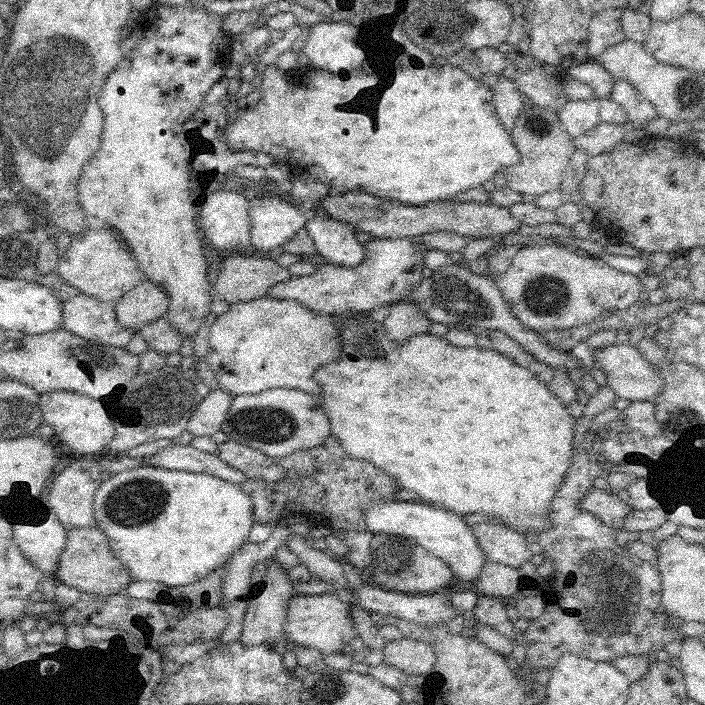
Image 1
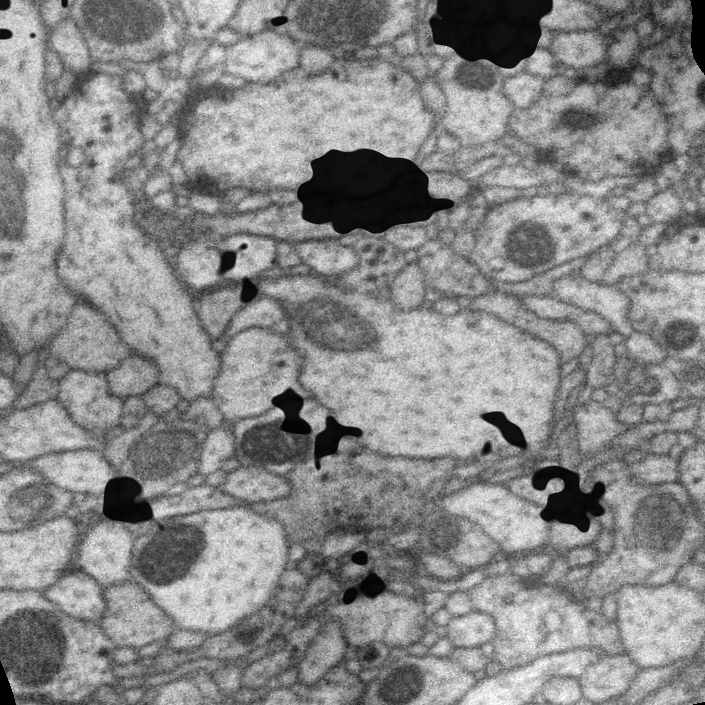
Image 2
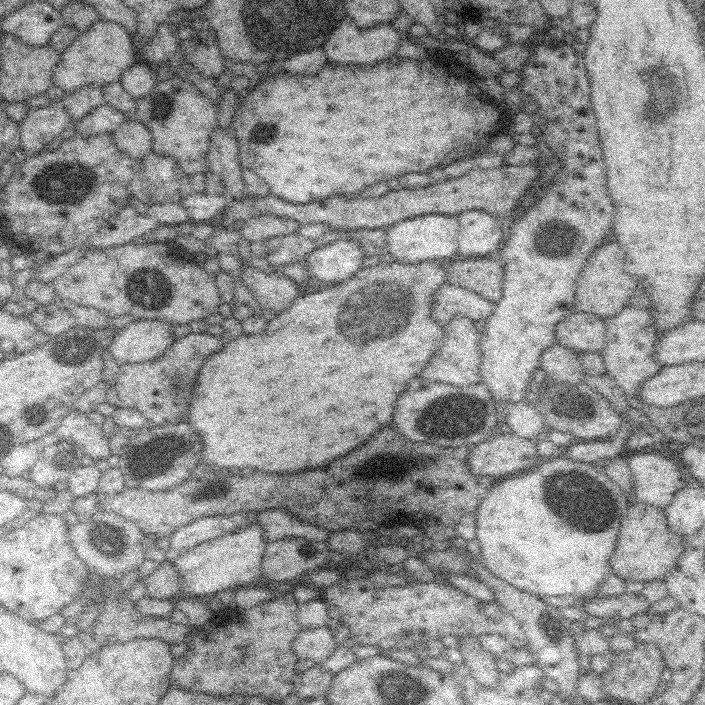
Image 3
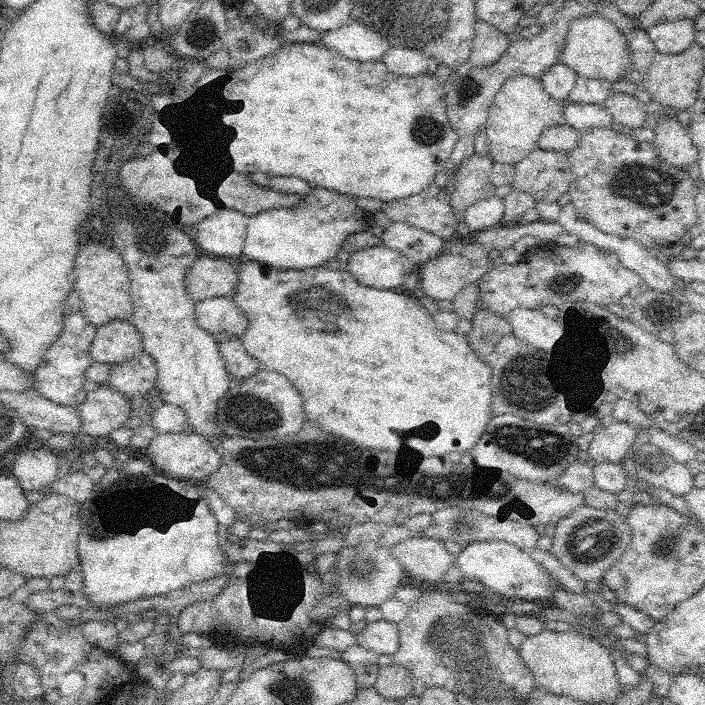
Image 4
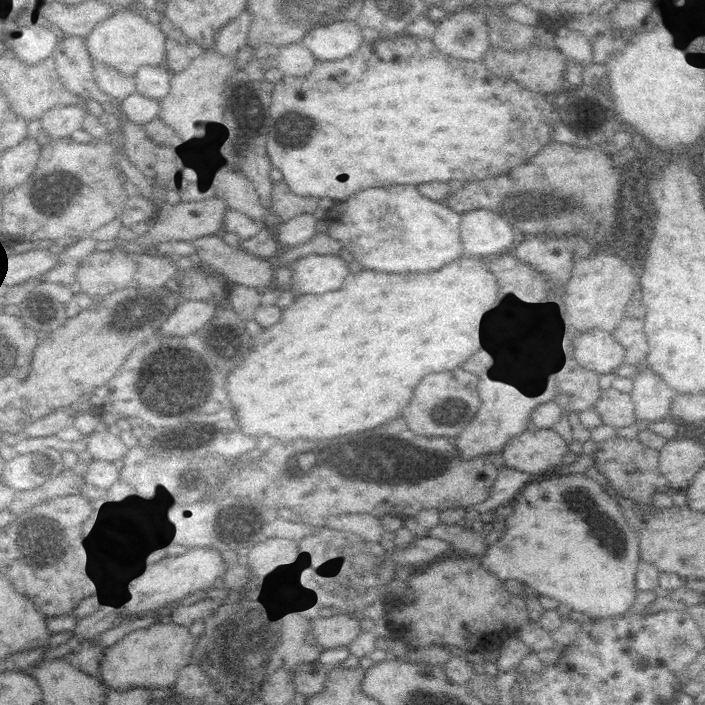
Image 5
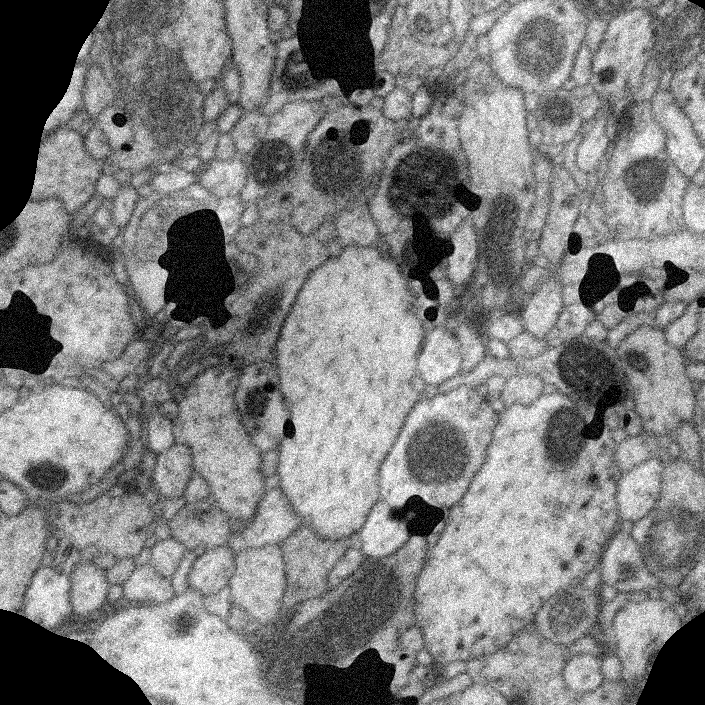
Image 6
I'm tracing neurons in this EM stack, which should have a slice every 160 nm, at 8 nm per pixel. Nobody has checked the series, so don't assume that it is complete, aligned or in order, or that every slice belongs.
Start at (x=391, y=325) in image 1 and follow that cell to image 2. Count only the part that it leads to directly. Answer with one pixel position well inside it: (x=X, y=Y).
(x=407, y=289)

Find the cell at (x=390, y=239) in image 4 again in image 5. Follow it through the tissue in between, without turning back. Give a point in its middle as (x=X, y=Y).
(x=302, y=228)

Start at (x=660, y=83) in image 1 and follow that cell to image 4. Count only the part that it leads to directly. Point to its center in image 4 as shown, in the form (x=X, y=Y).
(x=594, y=47)

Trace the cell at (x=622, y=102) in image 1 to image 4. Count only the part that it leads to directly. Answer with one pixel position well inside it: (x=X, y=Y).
(x=671, y=143)

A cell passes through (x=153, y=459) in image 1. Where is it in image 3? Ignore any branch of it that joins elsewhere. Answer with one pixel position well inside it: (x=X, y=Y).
(x=588, y=452)

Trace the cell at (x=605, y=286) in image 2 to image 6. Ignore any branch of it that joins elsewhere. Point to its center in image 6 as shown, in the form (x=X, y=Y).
(x=462, y=248)

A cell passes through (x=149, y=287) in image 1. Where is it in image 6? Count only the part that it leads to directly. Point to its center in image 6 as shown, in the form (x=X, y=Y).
(x=208, y=575)

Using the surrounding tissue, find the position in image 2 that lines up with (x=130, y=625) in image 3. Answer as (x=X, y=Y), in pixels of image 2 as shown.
(x=634, y=561)

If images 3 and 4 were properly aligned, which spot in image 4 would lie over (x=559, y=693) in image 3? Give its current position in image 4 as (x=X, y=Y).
(x=145, y=693)

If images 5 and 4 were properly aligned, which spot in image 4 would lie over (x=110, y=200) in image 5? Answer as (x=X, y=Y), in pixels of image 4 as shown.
(x=594, y=200)

